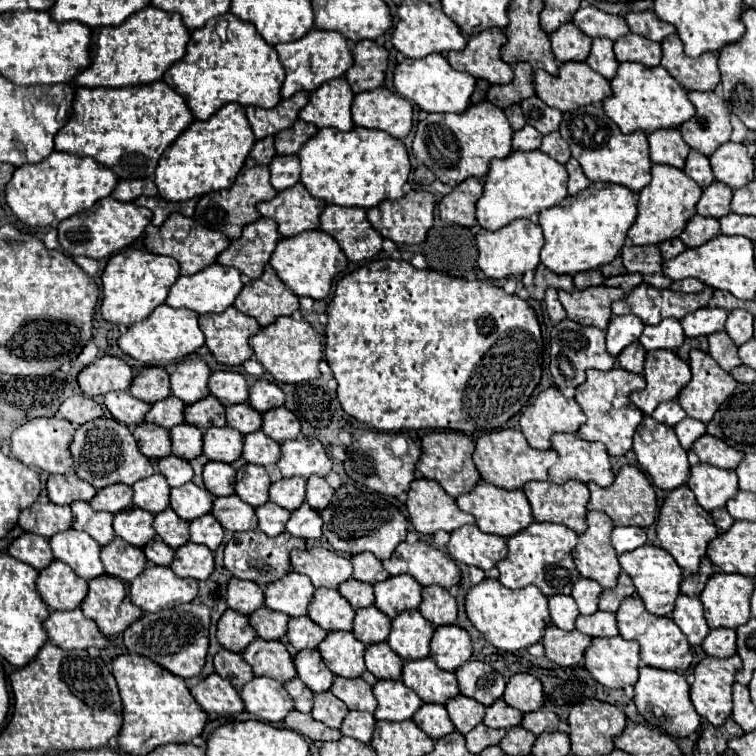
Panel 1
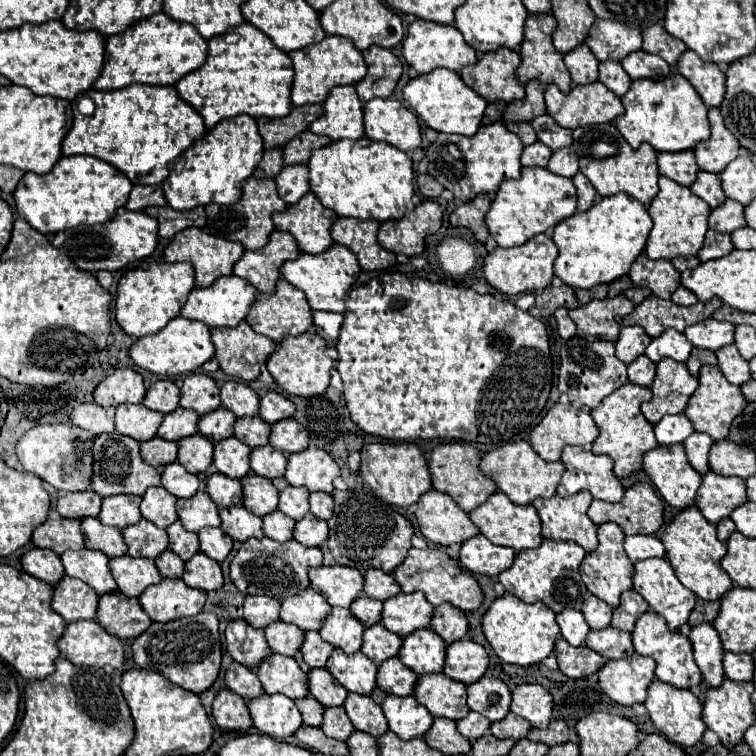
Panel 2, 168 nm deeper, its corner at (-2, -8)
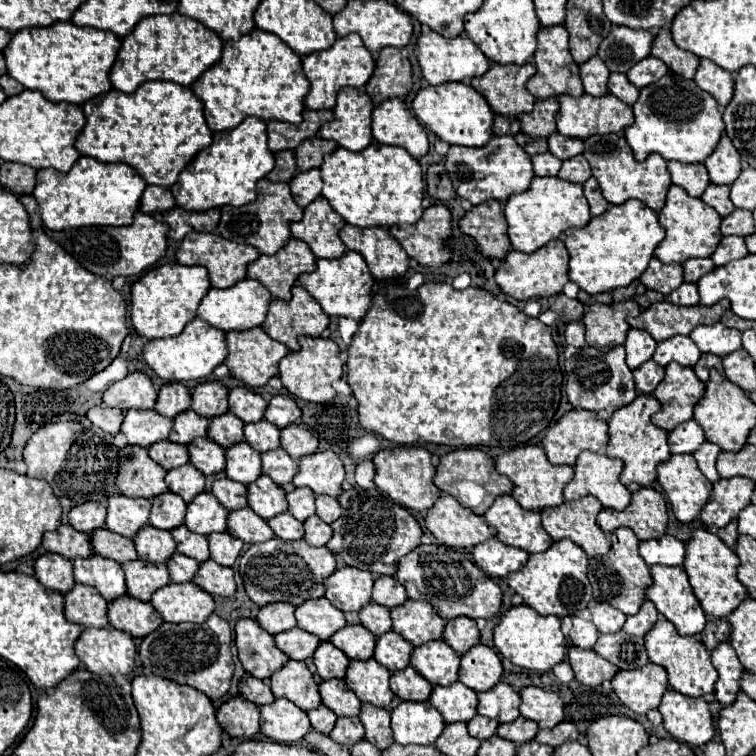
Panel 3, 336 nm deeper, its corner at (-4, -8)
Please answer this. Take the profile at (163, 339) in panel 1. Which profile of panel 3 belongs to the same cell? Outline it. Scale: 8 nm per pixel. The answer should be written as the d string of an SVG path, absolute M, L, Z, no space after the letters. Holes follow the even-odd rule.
M194 318L182 334L176 338L160 338L160 340L150 340L144 346L142 358L146 364L164 380L170 382L186 382L186 380L202 380L216 366L220 366L228 356L228 346L226 346L226 332L210 326L208 322Z

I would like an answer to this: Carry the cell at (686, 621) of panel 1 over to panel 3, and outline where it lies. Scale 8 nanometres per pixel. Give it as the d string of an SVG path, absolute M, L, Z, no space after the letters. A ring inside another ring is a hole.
M722 642L718 648L714 648L710 656L714 668L720 674L716 682L716 698L722 706L730 706L736 700L736 694L740 692L740 678L744 674L744 668L728 642Z

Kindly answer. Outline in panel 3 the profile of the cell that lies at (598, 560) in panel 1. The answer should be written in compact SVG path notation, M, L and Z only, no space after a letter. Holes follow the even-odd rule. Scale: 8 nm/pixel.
M618 528L610 536L610 540L612 540L612 548L606 556L590 558L588 580L592 586L592 594L594 594L594 600L606 602L606 604L618 608L620 612L626 612L628 616L632 616L634 612L638 612L638 608L646 600L644 592L652 584L650 566L646 566L644 560L638 556L640 540L634 536L634 532L630 528Z

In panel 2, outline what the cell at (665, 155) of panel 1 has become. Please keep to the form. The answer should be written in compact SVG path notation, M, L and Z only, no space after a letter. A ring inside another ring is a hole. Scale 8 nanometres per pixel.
M660 152L658 154L658 168L660 174L682 184L682 186L690 186L696 180L696 160L694 160L694 152Z

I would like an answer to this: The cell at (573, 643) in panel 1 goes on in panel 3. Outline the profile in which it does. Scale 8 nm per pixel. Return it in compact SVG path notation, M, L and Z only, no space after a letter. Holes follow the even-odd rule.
M576 646L570 648L568 662L576 674L576 680L586 686L600 686L604 680L612 680L618 672L618 666L610 664L594 650L584 650Z

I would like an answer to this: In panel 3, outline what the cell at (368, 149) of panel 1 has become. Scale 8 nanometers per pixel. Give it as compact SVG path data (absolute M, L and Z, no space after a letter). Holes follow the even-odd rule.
M372 142L362 152L338 148L338 152L324 158L320 172L324 180L322 196L330 202L334 212L338 212L352 226L390 228L394 224L416 224L422 218L422 170L418 160L412 158L404 148L378 142Z

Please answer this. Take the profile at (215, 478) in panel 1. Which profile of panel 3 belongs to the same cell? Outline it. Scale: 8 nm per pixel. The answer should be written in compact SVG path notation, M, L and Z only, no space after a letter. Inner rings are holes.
M220 478L214 482L212 486L212 494L218 498L218 502L226 508L226 510L240 510L248 506L246 500L246 486L242 486L240 482L234 482L230 478Z

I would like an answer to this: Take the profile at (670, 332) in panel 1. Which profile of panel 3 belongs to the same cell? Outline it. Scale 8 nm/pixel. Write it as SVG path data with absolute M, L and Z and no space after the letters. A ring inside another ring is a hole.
M672 336L670 340L664 340L658 344L652 360L660 366L668 366L670 362L678 362L682 366L694 366L700 358L698 346L688 336Z

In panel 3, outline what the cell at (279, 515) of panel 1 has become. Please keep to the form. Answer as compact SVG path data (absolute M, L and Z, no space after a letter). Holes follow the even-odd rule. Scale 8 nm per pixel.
M284 512L284 514L278 514L278 516L270 518L268 526L282 540L300 540L304 536L302 522L298 522L290 512Z

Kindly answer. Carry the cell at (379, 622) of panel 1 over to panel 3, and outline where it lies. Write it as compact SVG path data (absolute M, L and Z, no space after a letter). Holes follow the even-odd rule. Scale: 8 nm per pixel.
M388 632L388 634L378 636L374 660L378 664L386 666L390 672L400 672L410 666L412 650L414 650L414 646L410 642L406 642L396 632Z

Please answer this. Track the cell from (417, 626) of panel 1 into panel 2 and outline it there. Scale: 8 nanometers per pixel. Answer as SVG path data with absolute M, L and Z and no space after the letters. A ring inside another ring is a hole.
M424 628L404 638L398 658L410 670L422 676L430 672L442 672L444 654L446 654L446 642L430 628Z

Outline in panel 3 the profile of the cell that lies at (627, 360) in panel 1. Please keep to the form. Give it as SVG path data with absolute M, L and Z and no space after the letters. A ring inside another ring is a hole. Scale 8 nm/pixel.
M648 360L642 366L638 366L638 370L634 370L636 388L642 394L652 394L662 378L664 378L664 368L658 366L654 360Z

